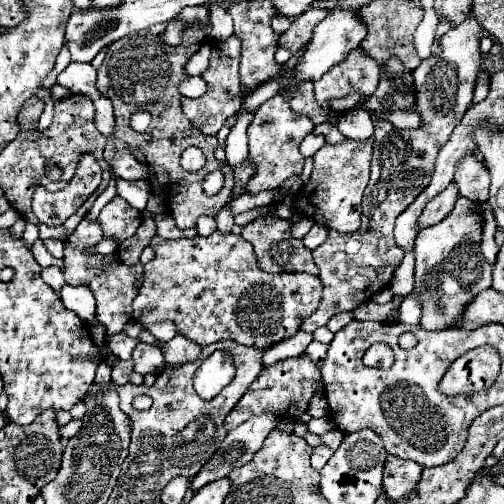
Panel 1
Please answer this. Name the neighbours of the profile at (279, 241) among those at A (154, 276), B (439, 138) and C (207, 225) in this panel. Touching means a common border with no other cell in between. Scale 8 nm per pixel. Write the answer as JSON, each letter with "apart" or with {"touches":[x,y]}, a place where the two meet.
{"A":{"touches":[268,271]},"B":{"touches":[315,262]},"C":"apart"}

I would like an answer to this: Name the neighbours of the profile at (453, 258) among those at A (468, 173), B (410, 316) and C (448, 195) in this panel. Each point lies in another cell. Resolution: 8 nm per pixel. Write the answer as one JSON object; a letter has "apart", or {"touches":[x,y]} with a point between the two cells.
{"A":{"touches":[468,198]},"B":{"touches":[418,306]},"C":{"touches":[442,219]}}

